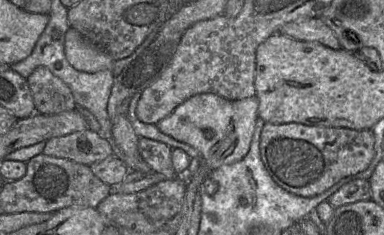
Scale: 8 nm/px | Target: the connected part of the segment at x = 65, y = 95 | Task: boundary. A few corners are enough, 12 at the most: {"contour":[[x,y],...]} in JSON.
{"contour":[[48,68],[28,77],[36,112],[77,107],[70,88]]}

